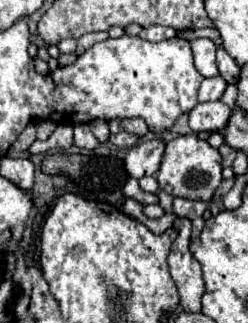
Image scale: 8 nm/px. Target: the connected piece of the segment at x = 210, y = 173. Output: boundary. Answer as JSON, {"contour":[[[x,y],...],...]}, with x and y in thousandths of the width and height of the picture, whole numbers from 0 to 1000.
{"contour":[[[782,412],[710,424],[669,443],[669,467],[629,536],[629,560],[645,585],[694,610],[742,610],[774,622],[847,622],[879,573],[895,567],[895,486],[871,461],[839,449],[839,437],[806,437]]]}

